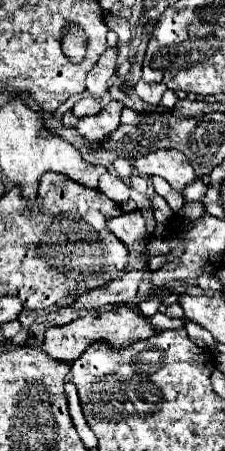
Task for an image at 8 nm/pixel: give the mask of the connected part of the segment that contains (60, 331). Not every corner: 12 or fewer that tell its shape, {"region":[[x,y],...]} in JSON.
{"region":[[121,304],[49,326],[41,348],[73,362],[95,340],[123,348],[155,330]]}

